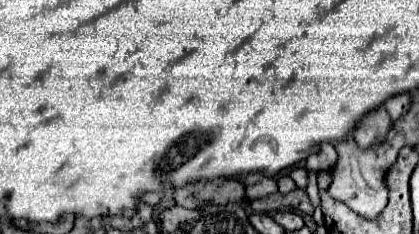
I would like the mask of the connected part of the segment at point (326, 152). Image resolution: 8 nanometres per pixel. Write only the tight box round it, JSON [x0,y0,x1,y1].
[306,143,338,172]

